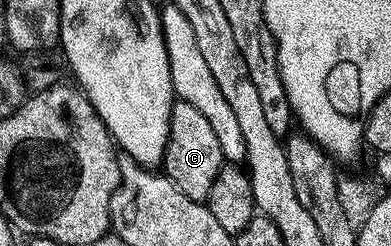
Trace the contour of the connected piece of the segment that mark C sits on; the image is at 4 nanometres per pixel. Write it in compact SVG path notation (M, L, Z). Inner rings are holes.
M178 102L171 117L171 133L163 164L164 174L178 189L187 193L191 201L208 204L216 178L226 166L227 160L219 145L219 137L215 137L215 129L211 129L207 117L203 117L203 113L195 109L195 105Z

